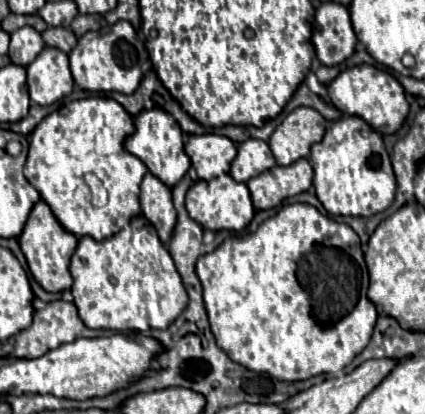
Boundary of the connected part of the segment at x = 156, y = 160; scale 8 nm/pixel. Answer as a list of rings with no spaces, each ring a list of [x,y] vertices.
[[[162,109],[142,111],[142,115],[138,115],[134,121],[136,121],[136,131],[126,139],[126,149],[132,155],[136,155],[148,167],[148,171],[154,177],[158,177],[164,185],[174,187],[186,175],[186,171],[190,169],[190,159],[184,153],[184,133],[182,133],[182,129]]]

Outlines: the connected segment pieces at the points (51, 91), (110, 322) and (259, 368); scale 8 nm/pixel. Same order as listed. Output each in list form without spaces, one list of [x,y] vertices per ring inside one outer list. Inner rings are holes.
[[[44,47],[42,53],[26,67],[30,99],[36,105],[52,105],[66,97],[74,89],[74,81],[68,67],[68,55]]]
[[[138,217],[138,225],[130,223],[104,241],[82,237],[72,255],[70,273],[74,277],[74,305],[78,307],[80,319],[90,329],[166,329],[188,303],[186,289],[182,287],[168,249],[144,217]]]
[[[306,203],[284,205],[274,217],[266,219],[258,227],[256,233],[244,235],[244,237],[230,237],[230,239],[226,239],[216,251],[212,251],[208,255],[202,255],[198,259],[196,275],[198,275],[200,283],[202,283],[204,307],[206,307],[210,329],[212,329],[212,333],[216,337],[218,347],[222,351],[226,351],[232,361],[244,365],[246,369],[256,371],[256,373],[268,373],[270,377],[276,377],[280,381],[304,381],[304,379],[310,379],[310,377],[320,375],[320,373],[336,373],[336,371],[344,369],[368,345],[368,341],[372,337],[372,329],[374,329],[376,319],[378,319],[376,307],[366,297],[366,291],[368,291],[368,269],[366,269],[366,263],[364,263],[364,255],[362,255],[362,247],[360,247],[358,235],[348,225],[338,223],[338,221],[322,215],[318,209],[314,209],[312,205],[306,205]]]

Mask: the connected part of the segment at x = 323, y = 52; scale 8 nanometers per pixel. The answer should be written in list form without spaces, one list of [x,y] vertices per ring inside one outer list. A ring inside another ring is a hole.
[[[322,3],[316,9],[312,45],[316,57],[326,67],[336,67],[352,57],[356,47],[356,33],[352,29],[350,13],[340,3]]]

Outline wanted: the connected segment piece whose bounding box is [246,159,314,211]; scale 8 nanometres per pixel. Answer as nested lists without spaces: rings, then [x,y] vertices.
[[[298,159],[296,163],[288,167],[276,165],[270,171],[264,171],[262,175],[250,179],[246,185],[252,195],[254,209],[274,209],[284,199],[294,197],[298,193],[304,193],[312,185],[312,165],[308,159]]]

